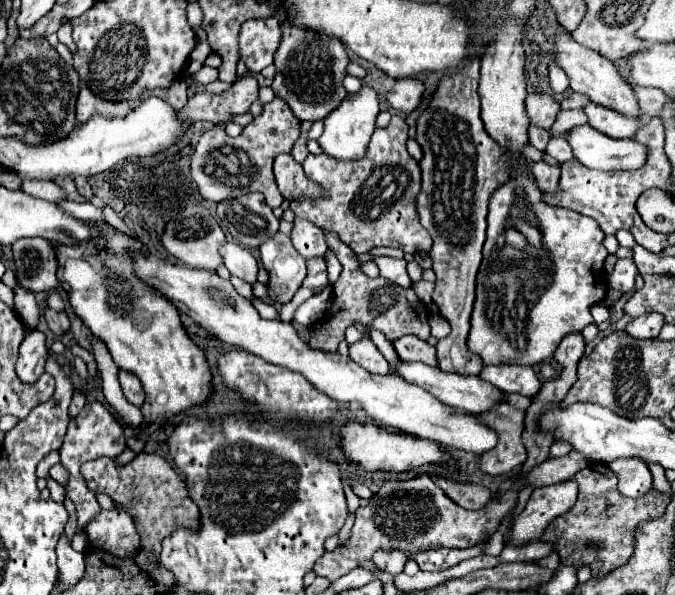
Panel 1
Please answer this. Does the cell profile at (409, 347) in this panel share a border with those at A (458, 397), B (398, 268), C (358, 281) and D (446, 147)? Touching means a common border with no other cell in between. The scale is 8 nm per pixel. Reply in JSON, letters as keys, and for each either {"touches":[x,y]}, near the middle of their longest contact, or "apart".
{"A":{"touches":[419,361]},"B":"apart","C":{"touches":[410,334]},"D":{"touches":[436,356]}}

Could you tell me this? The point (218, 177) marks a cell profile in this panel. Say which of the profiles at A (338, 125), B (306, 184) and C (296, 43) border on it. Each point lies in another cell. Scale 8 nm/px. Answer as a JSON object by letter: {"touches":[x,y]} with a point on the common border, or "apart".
{"A":"apart","B":{"touches":[274,175]},"C":{"touches":[290,107]}}

